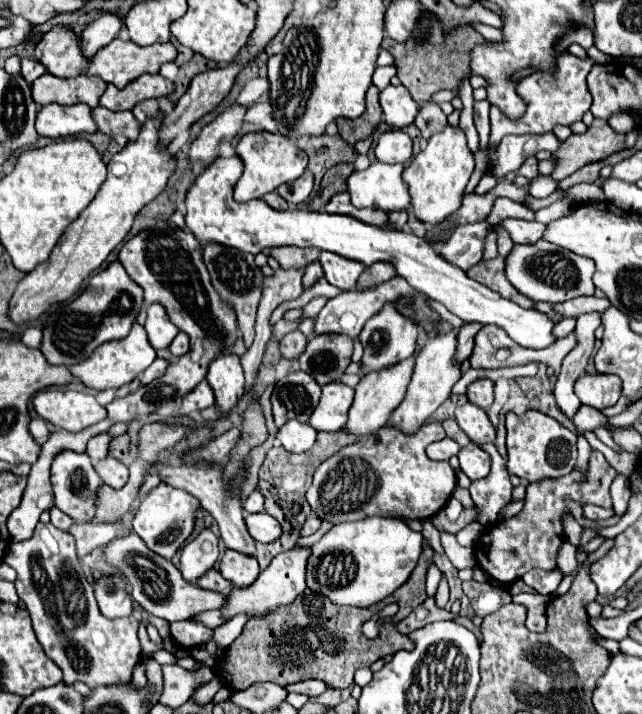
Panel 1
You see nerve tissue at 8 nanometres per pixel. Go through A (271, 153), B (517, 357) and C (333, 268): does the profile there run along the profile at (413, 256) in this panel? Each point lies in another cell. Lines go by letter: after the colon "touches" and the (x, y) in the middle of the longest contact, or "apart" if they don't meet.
A: touches (237, 181)
B: touches (514, 340)
C: touches (343, 257)

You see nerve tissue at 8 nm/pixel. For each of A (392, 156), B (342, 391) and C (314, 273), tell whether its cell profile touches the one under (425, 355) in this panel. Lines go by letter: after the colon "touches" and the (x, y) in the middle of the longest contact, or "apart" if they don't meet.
A: apart
B: apart
C: apart

